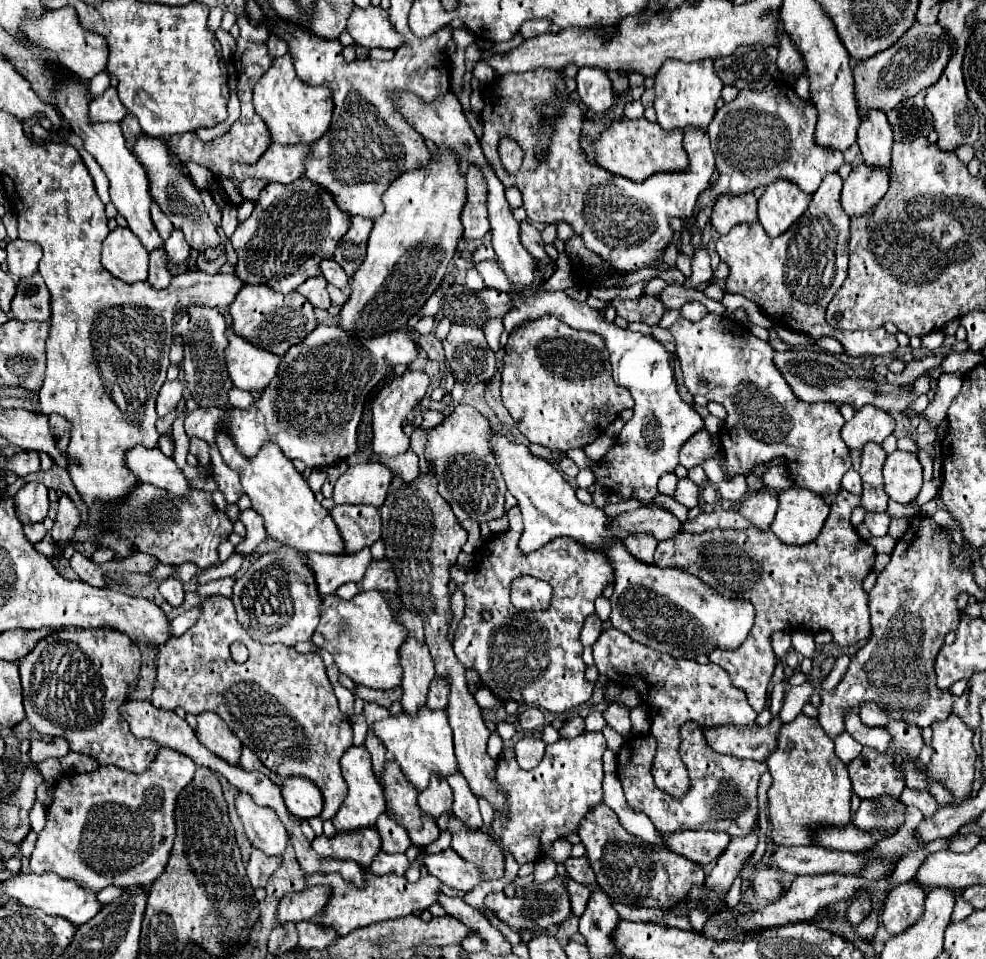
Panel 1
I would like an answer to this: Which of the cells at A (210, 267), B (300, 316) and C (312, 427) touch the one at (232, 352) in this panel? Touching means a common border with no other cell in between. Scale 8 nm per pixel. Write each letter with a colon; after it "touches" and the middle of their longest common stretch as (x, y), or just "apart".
A: apart
B: touches (254, 344)
C: touches (274, 375)

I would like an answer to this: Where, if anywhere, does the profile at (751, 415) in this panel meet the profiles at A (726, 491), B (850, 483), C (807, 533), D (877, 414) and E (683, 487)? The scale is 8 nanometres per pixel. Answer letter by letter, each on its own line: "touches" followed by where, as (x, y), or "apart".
A: touches (736, 475)
B: touches (842, 478)
C: touches (810, 491)
D: touches (842, 437)
E: apart

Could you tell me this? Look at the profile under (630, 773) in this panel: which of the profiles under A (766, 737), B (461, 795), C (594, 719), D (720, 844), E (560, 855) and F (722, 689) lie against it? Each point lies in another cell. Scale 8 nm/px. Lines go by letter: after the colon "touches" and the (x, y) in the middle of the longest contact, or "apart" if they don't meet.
A: touches (725, 753)
B: apart
C: apart
D: touches (696, 829)
E: apart
F: touches (680, 759)

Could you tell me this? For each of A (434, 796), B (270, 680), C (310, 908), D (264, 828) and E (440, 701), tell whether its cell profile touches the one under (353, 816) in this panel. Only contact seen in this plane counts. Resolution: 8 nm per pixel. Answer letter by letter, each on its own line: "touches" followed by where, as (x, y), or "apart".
A: apart
B: touches (344, 781)
C: apart
D: apart
E: apart

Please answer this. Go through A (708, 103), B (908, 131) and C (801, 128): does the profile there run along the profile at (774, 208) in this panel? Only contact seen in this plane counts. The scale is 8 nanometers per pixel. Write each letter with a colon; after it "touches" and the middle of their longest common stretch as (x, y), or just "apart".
A: apart
B: apart
C: touches (792, 183)

